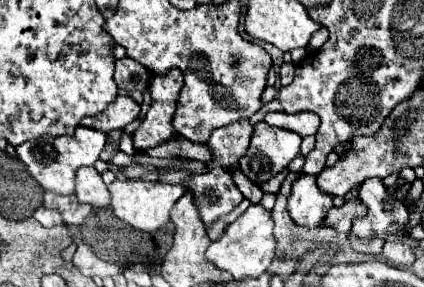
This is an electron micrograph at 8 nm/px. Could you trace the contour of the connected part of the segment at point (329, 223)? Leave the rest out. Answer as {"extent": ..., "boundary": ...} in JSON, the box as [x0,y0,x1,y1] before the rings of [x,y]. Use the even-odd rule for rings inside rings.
{"extent":[322,199,368,233],"boundary":[[[358,199],[354,201],[346,201],[342,207],[334,207],[326,221],[322,221],[322,227],[332,227],[336,231],[344,231],[344,233],[350,233],[352,229],[352,221],[356,217],[362,217],[364,213],[368,213],[366,205],[362,205]]]}

